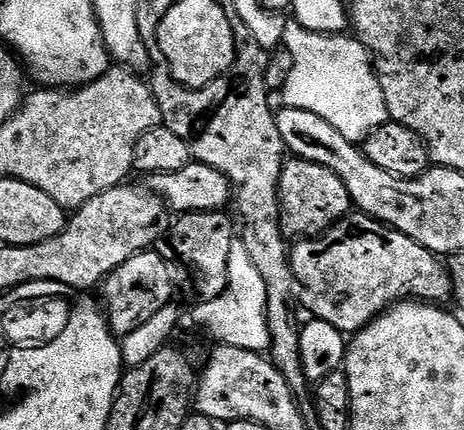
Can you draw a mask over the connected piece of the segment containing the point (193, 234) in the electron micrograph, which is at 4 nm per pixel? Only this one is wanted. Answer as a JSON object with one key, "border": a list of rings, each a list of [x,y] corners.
{"border":[[[226,212],[185,213],[174,222],[169,231],[171,249],[175,252],[174,260],[184,265],[191,272],[191,285],[195,288],[196,298],[211,301],[221,295],[227,286],[229,271],[229,247],[236,240],[237,229],[231,226]]]}

